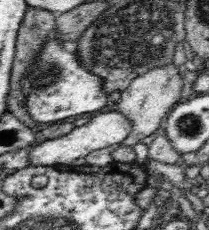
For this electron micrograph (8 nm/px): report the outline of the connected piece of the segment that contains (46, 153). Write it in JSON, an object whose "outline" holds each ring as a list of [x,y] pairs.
{"outline":[[[119,110],[95,112],[84,125],[75,126],[68,133],[59,137],[35,142],[29,151],[28,167],[71,165],[76,159],[86,157],[96,149],[106,148],[109,150],[109,145],[121,145],[129,133],[131,133],[131,119]]]}

